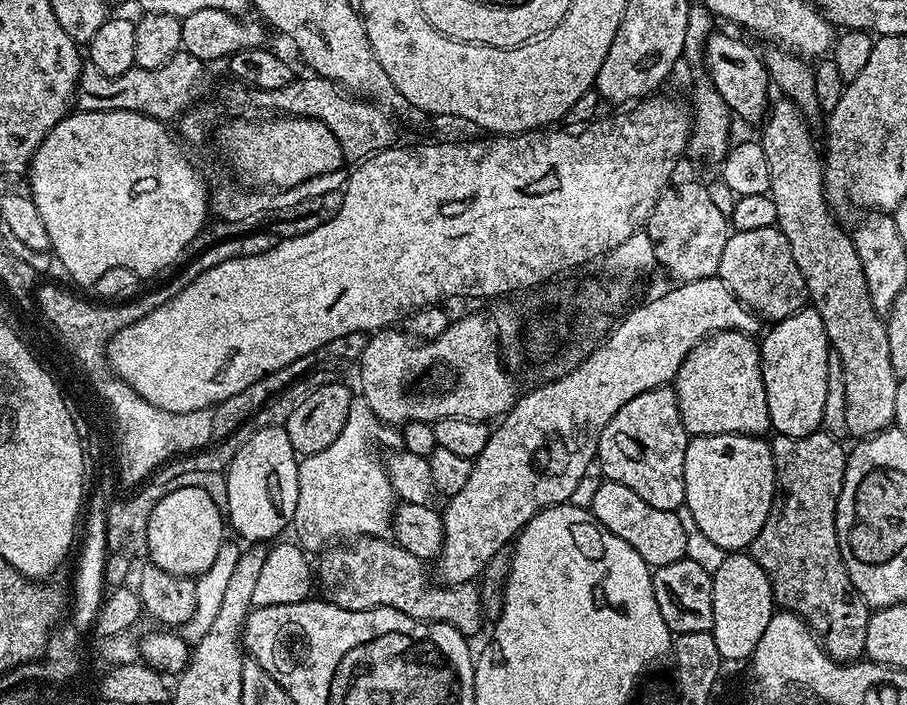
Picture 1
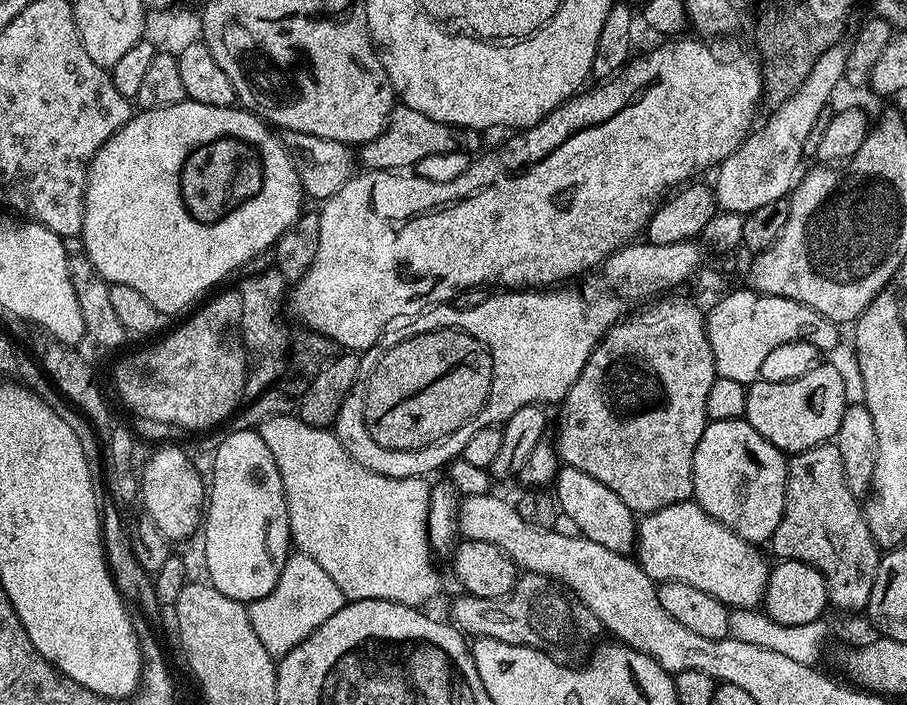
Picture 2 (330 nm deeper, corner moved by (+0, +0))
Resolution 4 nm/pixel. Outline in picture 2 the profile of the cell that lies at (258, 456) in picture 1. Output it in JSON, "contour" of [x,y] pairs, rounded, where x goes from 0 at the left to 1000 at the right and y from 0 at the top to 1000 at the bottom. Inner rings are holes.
{"contour":[[[269,607],[266,613],[256,613],[238,635],[238,648],[234,652],[234,681],[232,675],[232,696],[227,704],[227,736],[223,743],[223,760],[225,755],[225,800],[229,804],[228,821],[235,834],[239,834],[249,848],[258,848],[266,854],[277,854],[284,848],[293,848],[298,837],[307,826],[311,814],[311,803],[318,794],[320,787],[320,762],[322,753],[318,745],[318,713],[313,705],[313,691],[311,689],[311,672],[307,672],[307,655],[302,655],[302,644],[298,644],[293,627],[289,627],[286,611]]]}

